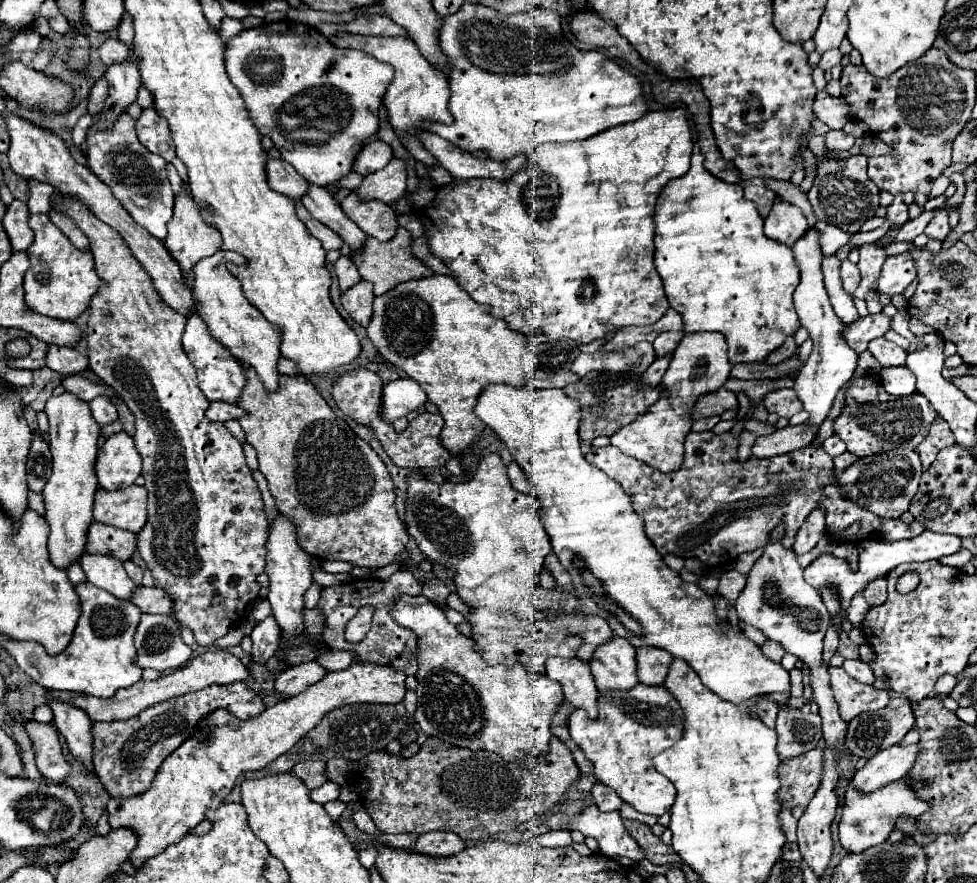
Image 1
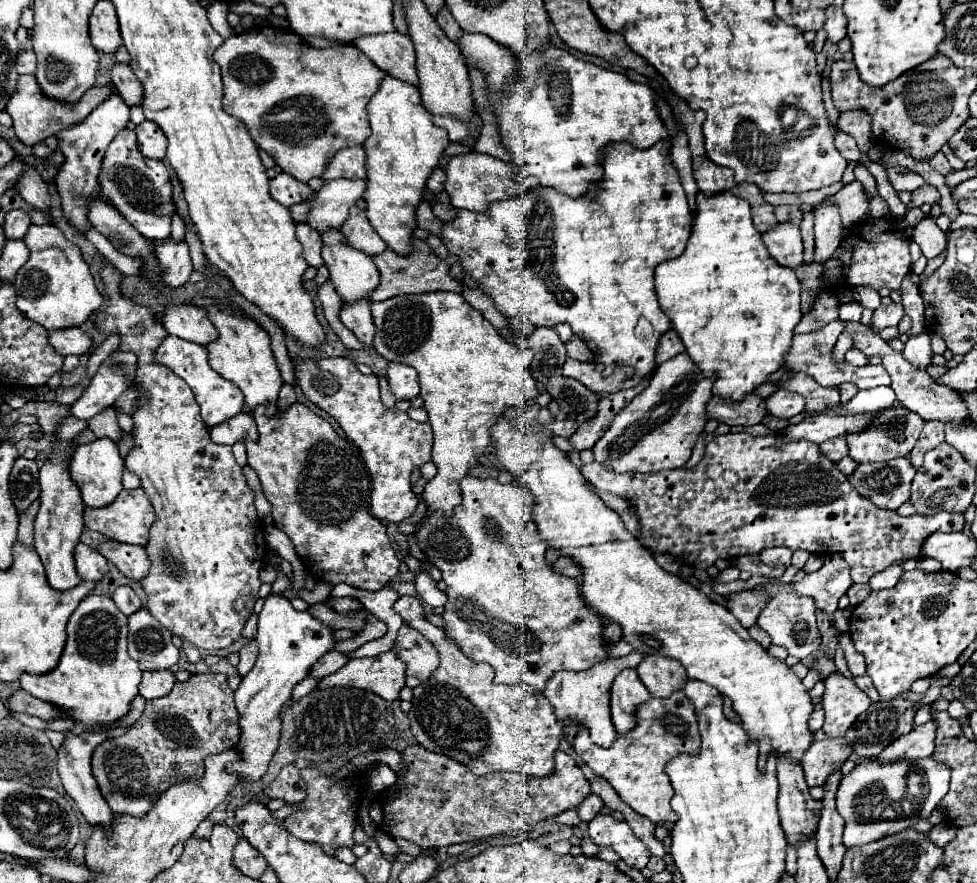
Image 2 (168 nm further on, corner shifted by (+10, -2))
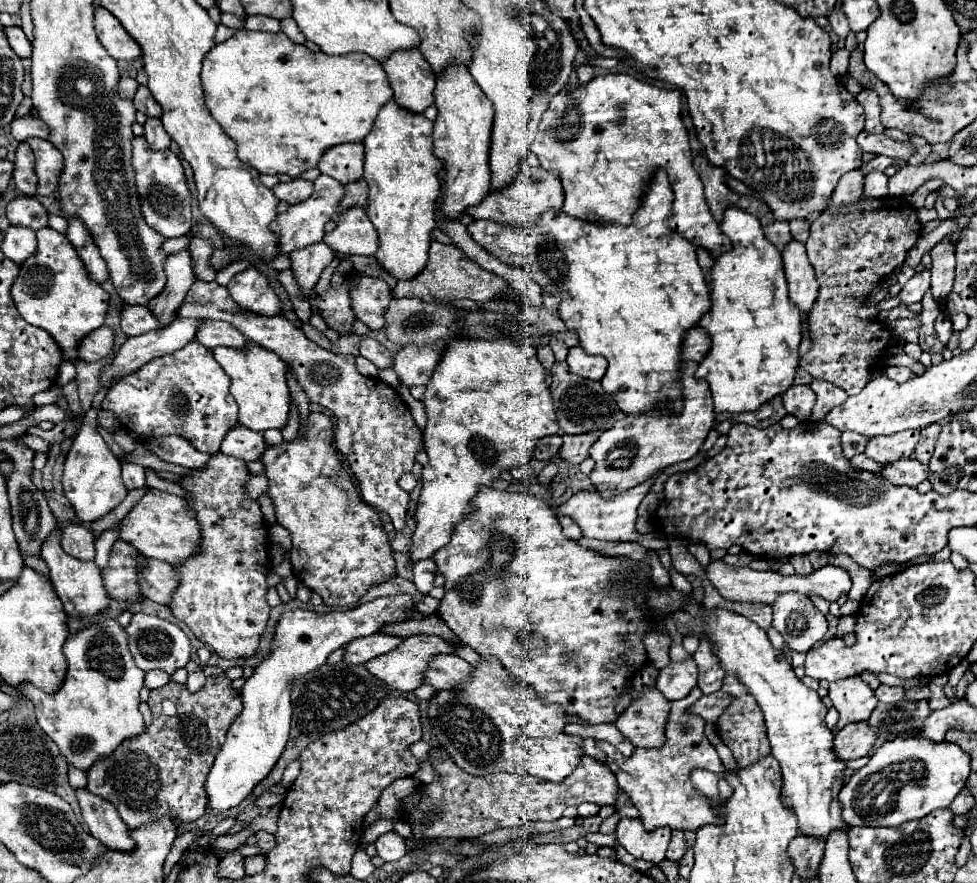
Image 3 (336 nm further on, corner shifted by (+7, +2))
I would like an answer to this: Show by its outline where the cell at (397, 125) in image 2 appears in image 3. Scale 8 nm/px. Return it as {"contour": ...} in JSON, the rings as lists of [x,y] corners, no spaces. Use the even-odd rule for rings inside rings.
{"contour":[[[393,99],[381,109],[373,131],[365,137],[365,175],[363,179],[369,185],[369,199],[365,211],[379,233],[381,249],[377,251],[377,261],[395,277],[395,279],[411,279],[417,275],[427,263],[427,249],[431,245],[431,229],[435,229],[435,199],[441,187],[437,179],[439,169],[443,169],[441,159],[433,153],[433,121],[425,119],[419,113],[405,113],[405,109],[397,109]]]}

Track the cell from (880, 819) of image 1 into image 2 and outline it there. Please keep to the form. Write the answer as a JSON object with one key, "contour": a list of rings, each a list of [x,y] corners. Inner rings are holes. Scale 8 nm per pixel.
{"contour":[[[924,757],[916,761],[902,759],[902,761],[892,761],[892,763],[878,763],[872,759],[864,759],[848,775],[842,777],[836,791],[836,809],[846,821],[844,845],[848,849],[860,847],[860,845],[878,841],[882,837],[894,835],[898,831],[904,831],[920,819],[928,819],[930,813],[940,805],[940,801],[948,793],[948,783],[950,783],[950,767],[946,763],[936,761],[934,757]],[[908,781],[918,783],[918,801],[914,803],[906,799]],[[888,805],[894,805],[894,807],[904,805],[904,809],[896,809],[898,817],[888,821],[888,819],[882,819],[882,811]]]}

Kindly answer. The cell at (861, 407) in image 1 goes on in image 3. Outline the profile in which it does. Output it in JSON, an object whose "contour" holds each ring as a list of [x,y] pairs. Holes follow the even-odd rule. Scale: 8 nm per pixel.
{"contour":[[[913,429],[905,433],[893,433],[893,437],[873,437],[865,447],[865,455],[877,463],[897,461],[901,457],[911,457],[917,441],[919,441],[919,431]]]}

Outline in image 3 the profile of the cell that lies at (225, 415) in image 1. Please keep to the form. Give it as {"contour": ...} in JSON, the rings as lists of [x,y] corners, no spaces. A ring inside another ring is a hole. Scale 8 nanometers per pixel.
{"contour":[[[243,425],[233,427],[221,443],[221,453],[233,455],[233,457],[243,459],[243,461],[255,461],[261,457],[263,451],[265,451],[263,433],[245,429]]]}

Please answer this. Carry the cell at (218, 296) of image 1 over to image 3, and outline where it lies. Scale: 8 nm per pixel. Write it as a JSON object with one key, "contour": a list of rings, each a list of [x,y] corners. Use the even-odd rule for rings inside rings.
{"contour":[[[249,341],[249,349],[213,349],[215,361],[223,367],[225,375],[231,379],[231,393],[239,405],[239,423],[253,429],[279,429],[287,421],[289,413],[289,387],[287,387],[287,365],[263,345]]]}

